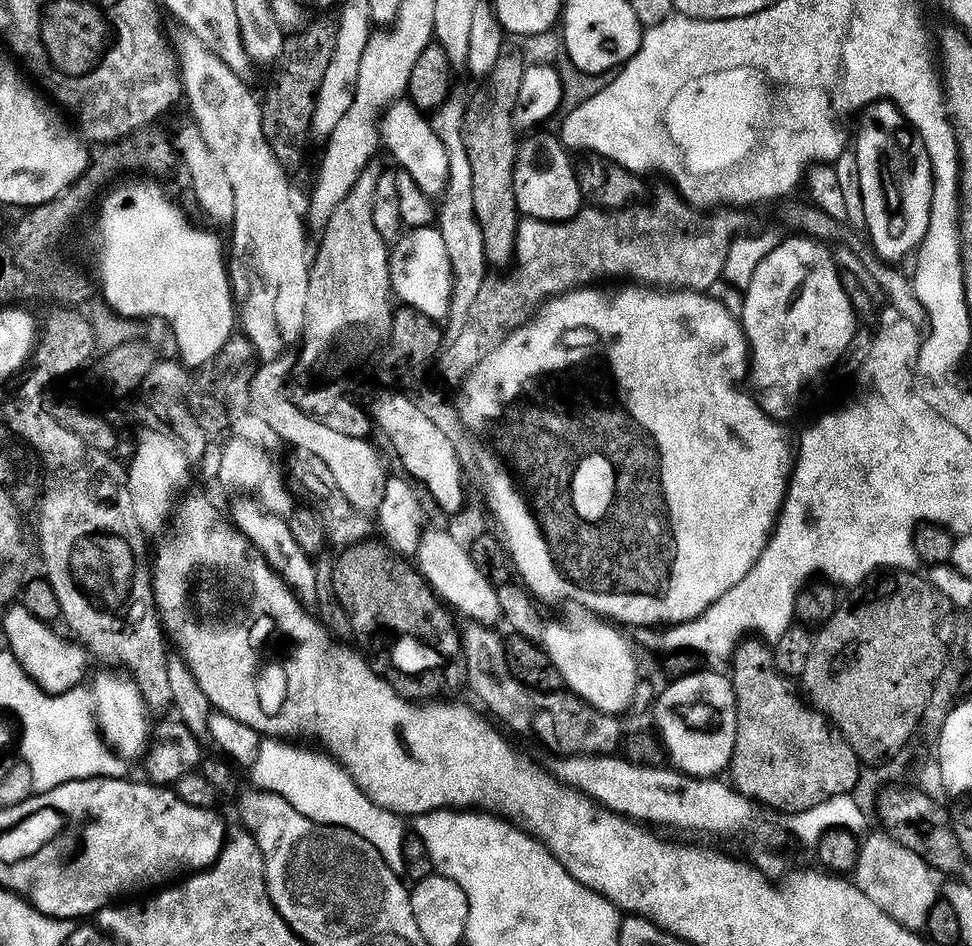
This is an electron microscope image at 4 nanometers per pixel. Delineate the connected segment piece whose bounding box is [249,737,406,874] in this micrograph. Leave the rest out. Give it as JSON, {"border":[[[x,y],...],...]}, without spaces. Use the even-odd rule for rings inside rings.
{"border":[[[263,737],[255,761],[250,765],[251,785],[259,791],[284,798],[300,814],[316,823],[330,821],[354,830],[363,840],[369,840],[375,846],[390,870],[403,873],[405,821],[397,813],[387,812],[373,802],[331,755],[298,748],[294,744],[297,743],[277,737]]]}

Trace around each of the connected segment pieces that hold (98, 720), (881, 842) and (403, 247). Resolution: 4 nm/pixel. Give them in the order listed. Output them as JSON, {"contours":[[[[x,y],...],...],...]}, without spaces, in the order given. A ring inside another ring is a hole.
{"contours":[[[[102,672],[93,678],[90,693],[97,732],[104,743],[126,762],[139,761],[151,739],[152,721],[135,681],[122,672]]],[[[876,830],[873,836],[863,837],[858,862],[854,869],[854,883],[857,888],[881,908],[887,916],[894,918],[904,928],[923,929],[930,908],[938,898],[937,877],[933,869],[914,850],[906,850],[902,842],[898,842],[887,832]]],[[[436,226],[409,227],[405,236],[390,248],[388,273],[392,279],[392,291],[401,305],[417,308],[432,320],[443,321],[451,302],[452,272],[442,234]]]]}

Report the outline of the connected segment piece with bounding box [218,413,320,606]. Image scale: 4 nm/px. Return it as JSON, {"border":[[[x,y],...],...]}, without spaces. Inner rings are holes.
{"border":[[[251,413],[243,422],[231,427],[233,428],[232,436],[227,440],[218,462],[218,478],[226,486],[250,492],[261,508],[272,515],[264,516],[263,510],[252,500],[238,501],[236,509],[230,512],[236,527],[264,555],[268,566],[274,569],[283,578],[285,584],[295,592],[301,605],[312,606],[308,604],[312,604],[318,599],[316,590],[317,567],[311,564],[309,558],[300,549],[300,544],[304,545],[305,550],[310,552],[320,536],[315,527],[313,529],[304,528],[294,524],[288,529],[285,522],[293,518],[296,500],[287,485],[283,467],[279,463],[278,465],[272,464],[272,458],[267,454],[271,450],[274,440],[272,428],[266,419],[258,414],[253,414]]]}

